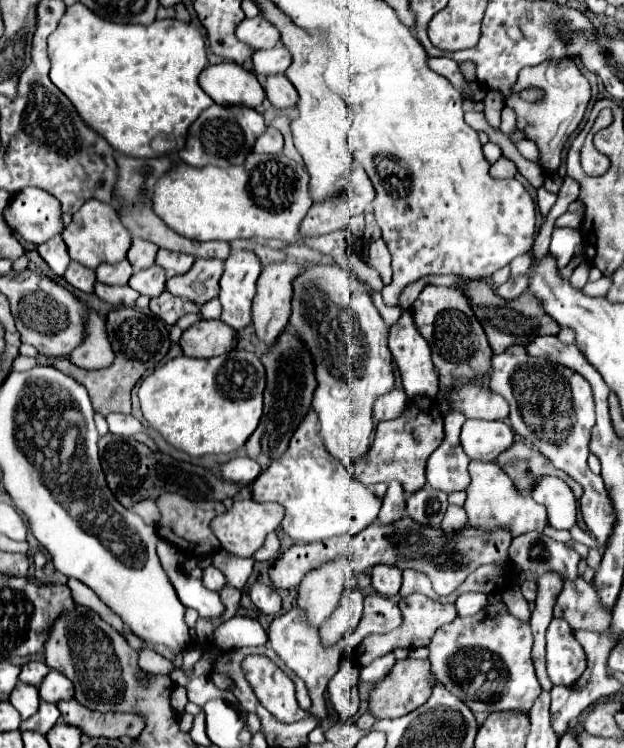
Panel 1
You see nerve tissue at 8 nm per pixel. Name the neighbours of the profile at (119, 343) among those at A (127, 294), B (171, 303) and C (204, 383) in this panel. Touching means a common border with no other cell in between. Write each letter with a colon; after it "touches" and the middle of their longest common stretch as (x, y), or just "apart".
A: touches (124, 306)
B: touches (158, 317)
C: touches (146, 374)

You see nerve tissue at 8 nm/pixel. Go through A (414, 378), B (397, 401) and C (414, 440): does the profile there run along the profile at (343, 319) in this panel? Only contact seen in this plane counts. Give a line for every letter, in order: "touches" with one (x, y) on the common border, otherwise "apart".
A: touches (389, 347)
B: touches (375, 401)
C: touches (363, 455)

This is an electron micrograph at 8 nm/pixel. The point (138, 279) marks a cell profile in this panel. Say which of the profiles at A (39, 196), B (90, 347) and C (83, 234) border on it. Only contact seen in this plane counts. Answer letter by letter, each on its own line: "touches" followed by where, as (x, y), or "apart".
A: apart
B: apart
C: apart

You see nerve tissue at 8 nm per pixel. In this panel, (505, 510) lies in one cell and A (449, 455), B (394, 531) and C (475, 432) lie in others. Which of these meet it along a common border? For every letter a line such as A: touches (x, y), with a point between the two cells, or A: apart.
A: touches (469, 475)
B: touches (493, 531)
C: touches (482, 461)

